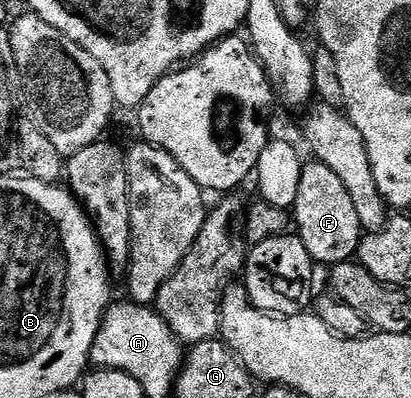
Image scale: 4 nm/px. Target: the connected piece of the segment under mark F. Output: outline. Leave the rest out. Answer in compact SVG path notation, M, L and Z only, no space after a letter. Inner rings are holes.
M310 160L302 167L300 192L292 207L292 222L296 227L297 237L301 238L304 248L313 256L315 263L326 265L326 268L349 262L357 255L358 244L364 237L364 219L356 212L348 188L332 168L322 162ZM298 226L298 230L297 230Z

